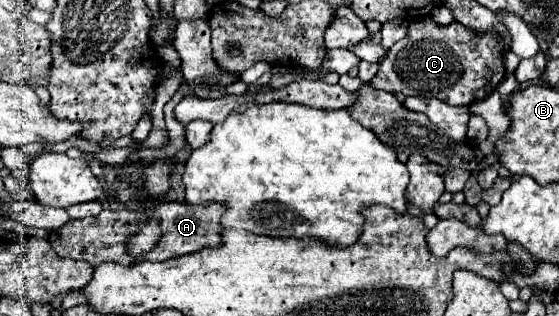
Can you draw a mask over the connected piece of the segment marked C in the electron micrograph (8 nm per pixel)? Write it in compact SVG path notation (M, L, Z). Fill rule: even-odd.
M425 16L409 22L407 36L385 54L371 86L405 96L437 98L453 106L469 106L489 96L503 78L503 50L497 44L497 36L469 30L459 22L441 28Z

